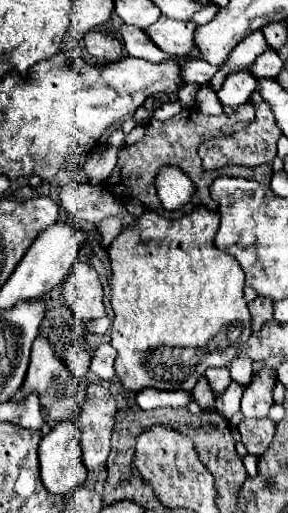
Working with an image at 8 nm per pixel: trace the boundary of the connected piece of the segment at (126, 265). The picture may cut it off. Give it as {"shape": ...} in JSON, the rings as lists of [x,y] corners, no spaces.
{"shape":[[[197,206],[193,208],[193,214],[185,214],[183,218],[179,220],[169,220],[169,218],[163,218],[161,214],[157,214],[155,210],[151,208],[145,208],[145,212],[137,218],[135,224],[127,226],[111,244],[109,248],[109,260],[111,260],[111,304],[113,304],[113,310],[115,310],[115,320],[113,320],[113,332],[111,332],[111,344],[113,348],[117,350],[117,358],[115,358],[115,372],[117,372],[117,378],[121,380],[121,384],[125,388],[129,388],[131,392],[139,392],[147,386],[151,388],[159,388],[159,390],[193,390],[195,384],[199,382],[199,378],[203,378],[205,370],[215,366],[215,368],[221,368],[221,366],[227,366],[231,364],[231,360],[235,358],[235,354],[239,352],[239,348],[243,348],[243,344],[247,344],[249,336],[251,336],[251,312],[247,308],[247,302],[243,300],[243,288],[245,288],[245,274],[239,266],[239,262],[221,252],[217,246],[215,246],[215,234],[217,234],[217,228],[219,228],[219,214],[217,212],[211,212],[203,206]]]}

